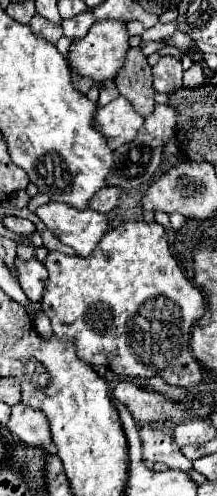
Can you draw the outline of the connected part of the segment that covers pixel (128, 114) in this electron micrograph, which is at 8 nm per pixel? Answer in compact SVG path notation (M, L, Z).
M117 97L111 103L107 103L105 107L97 109L95 123L107 137L107 143L113 149L117 149L135 139L135 135L139 133L139 129L145 123L145 117L141 117L133 109L129 99Z

